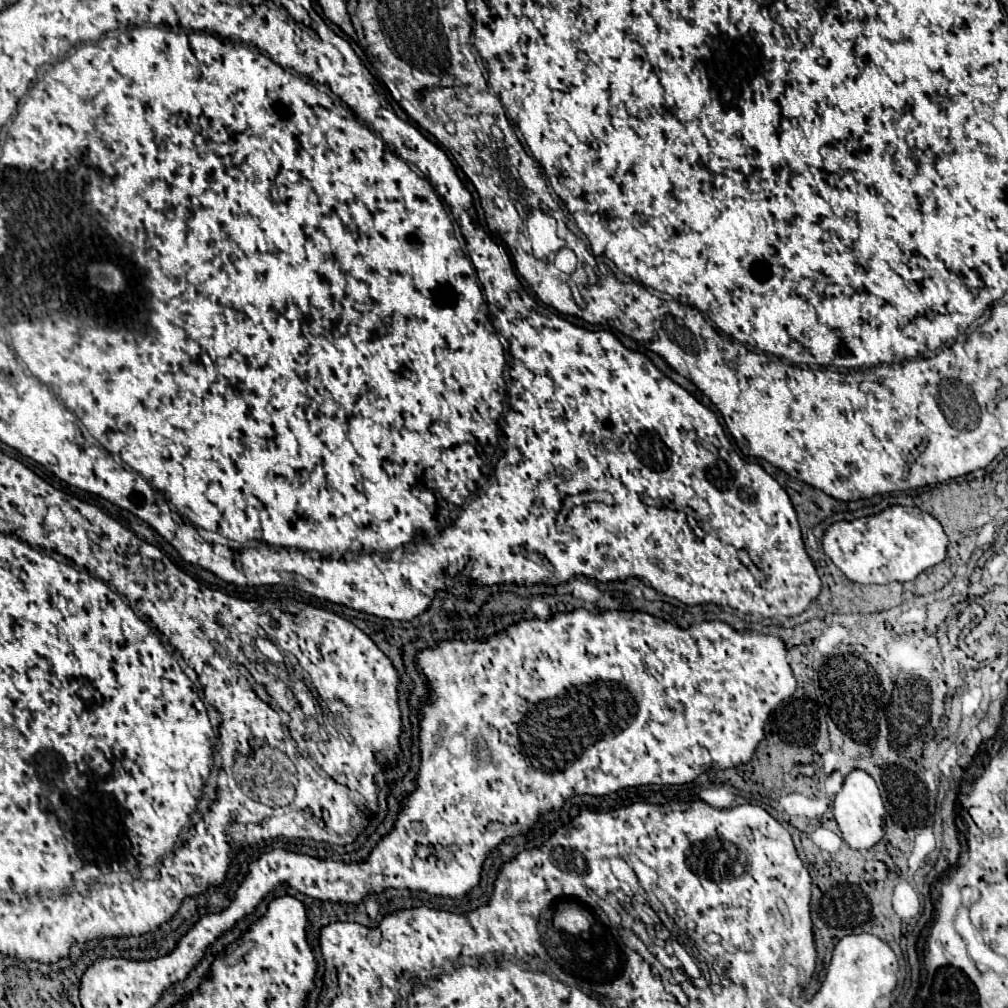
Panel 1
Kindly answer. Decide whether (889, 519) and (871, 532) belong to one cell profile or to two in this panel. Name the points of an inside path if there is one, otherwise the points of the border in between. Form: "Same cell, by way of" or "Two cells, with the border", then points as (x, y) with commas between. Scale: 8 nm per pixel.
Same cell, by way of (878, 522)

